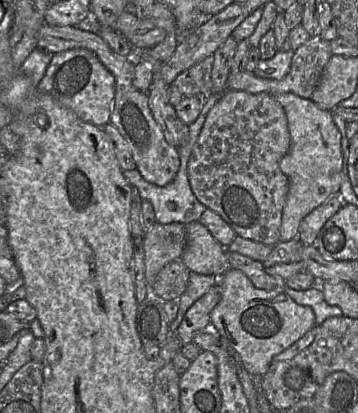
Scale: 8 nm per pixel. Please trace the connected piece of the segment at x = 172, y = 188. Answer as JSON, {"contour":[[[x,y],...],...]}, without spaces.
{"contour":[[[226,88],[221,94],[210,94],[204,101],[198,118],[189,125],[188,140],[184,145],[178,148],[180,167],[172,182],[170,182],[166,186],[157,186],[144,180],[144,178],[136,168],[123,171],[124,177],[127,179],[132,187],[135,187],[138,190],[142,200],[147,200],[152,204],[157,223],[169,224],[173,222],[178,222],[186,225],[190,222],[199,221],[202,213],[207,209],[207,207],[196,198],[190,187],[188,179],[188,162],[193,147],[196,144],[205,123],[207,114],[213,108],[213,106],[223,97],[224,93],[227,90],[229,90],[229,88]]]}

